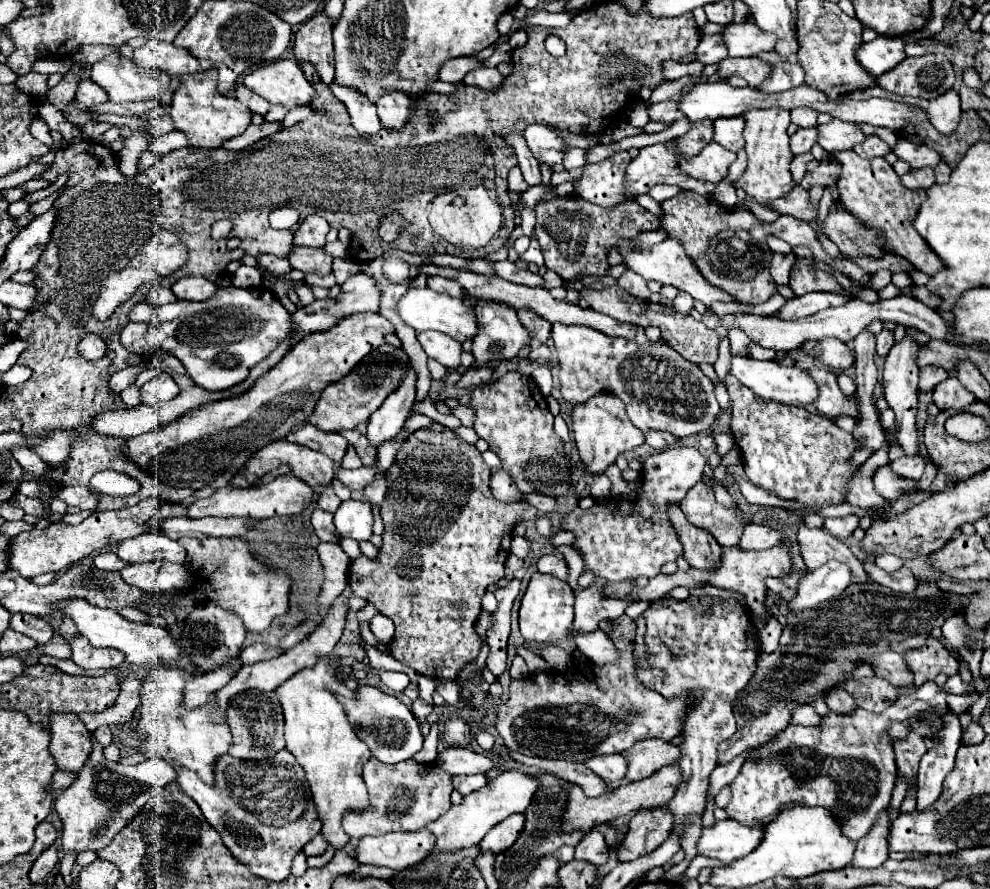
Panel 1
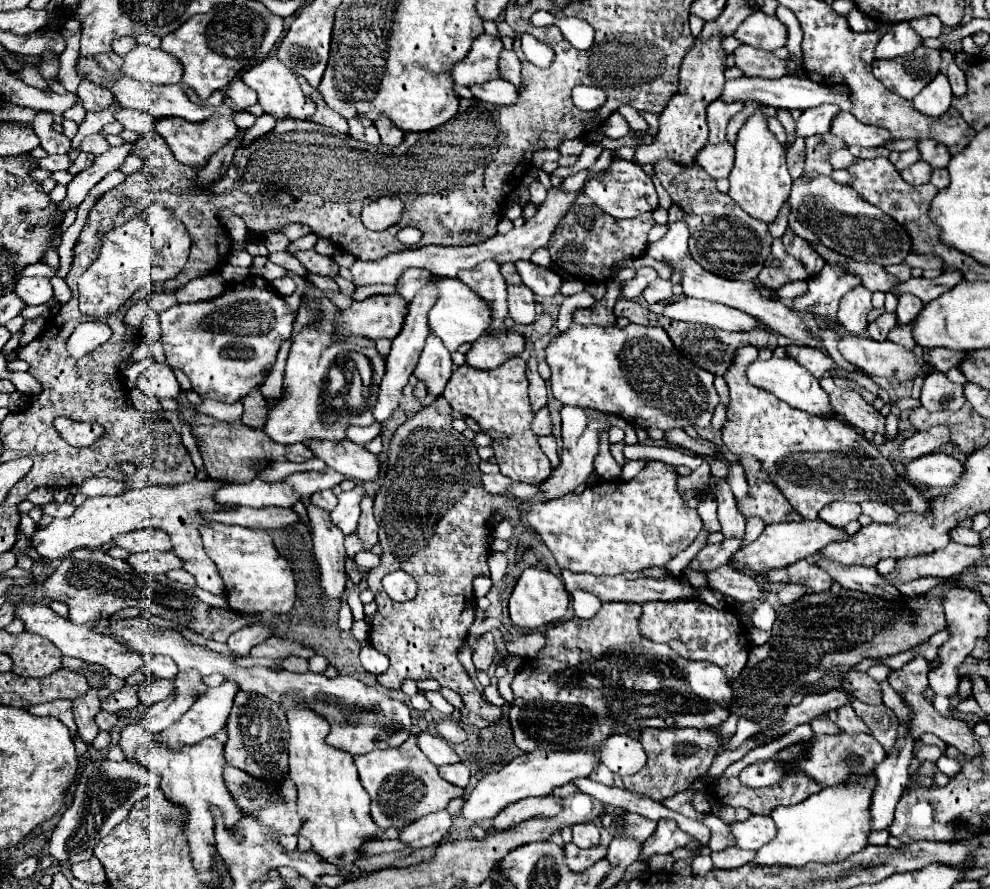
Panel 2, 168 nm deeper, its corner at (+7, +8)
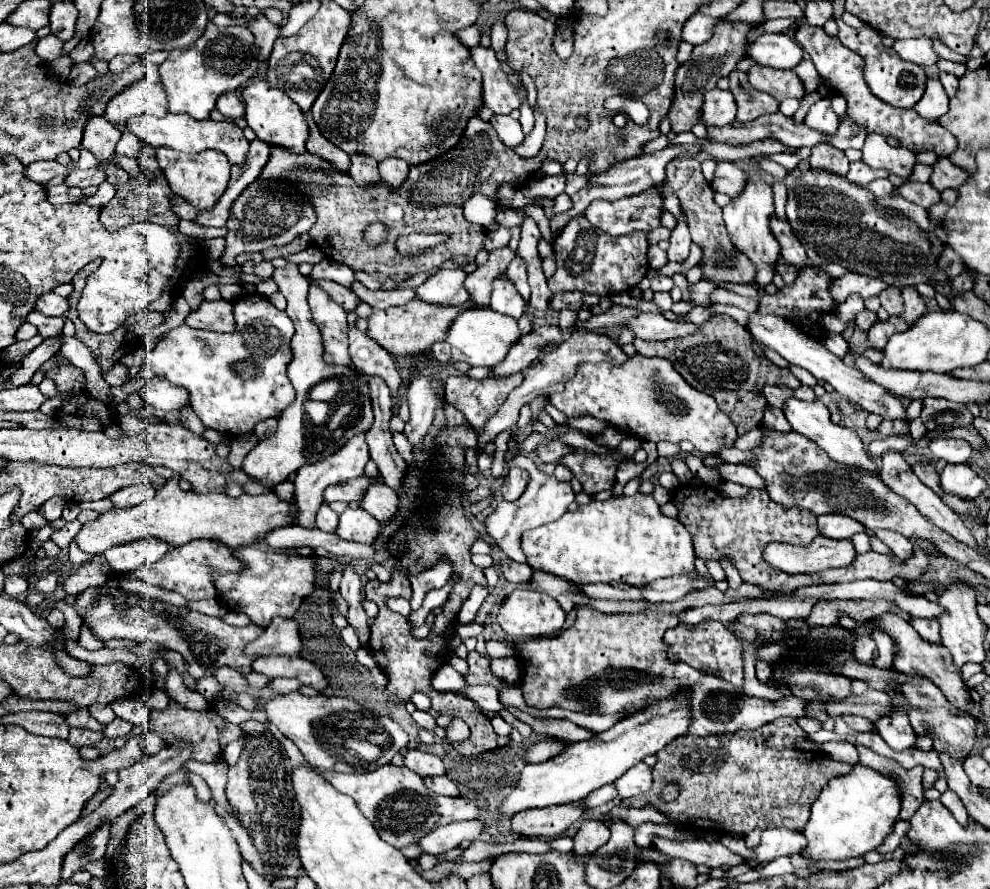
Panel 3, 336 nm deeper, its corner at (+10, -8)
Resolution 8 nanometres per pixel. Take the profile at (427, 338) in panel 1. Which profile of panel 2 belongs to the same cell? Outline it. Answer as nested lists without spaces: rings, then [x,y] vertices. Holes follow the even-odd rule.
[[[430,334],[426,338],[422,356],[414,368],[414,376],[426,384],[430,396],[440,396],[450,374],[452,374],[450,354],[446,352],[444,344],[440,344],[440,340],[436,340],[436,336]]]

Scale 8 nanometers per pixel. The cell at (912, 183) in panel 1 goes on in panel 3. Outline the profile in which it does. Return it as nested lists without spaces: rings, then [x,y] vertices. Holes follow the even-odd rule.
[[[903,182],[897,188],[897,194],[923,208],[929,208],[941,200],[939,192],[929,182],[925,182],[925,184],[923,182]]]

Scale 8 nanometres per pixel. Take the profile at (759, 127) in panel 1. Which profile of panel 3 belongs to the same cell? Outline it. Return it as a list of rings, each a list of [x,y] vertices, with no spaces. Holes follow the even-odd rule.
[[[755,168],[749,172],[749,180],[747,180],[743,192],[739,196],[735,196],[723,208],[723,218],[725,218],[729,238],[735,244],[735,248],[741,250],[743,254],[747,254],[749,260],[755,264],[755,268],[757,268],[755,284],[759,284],[759,286],[771,284],[773,274],[775,274],[775,262],[779,256],[779,244],[777,244],[777,240],[769,228],[773,212],[775,212],[773,188],[761,178],[761,174]]]

